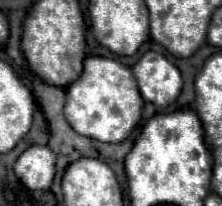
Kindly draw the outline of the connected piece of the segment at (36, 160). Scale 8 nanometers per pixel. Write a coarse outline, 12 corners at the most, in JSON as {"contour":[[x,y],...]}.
{"contour":[[28,147],[16,177],[30,189],[50,189],[56,153]]}

